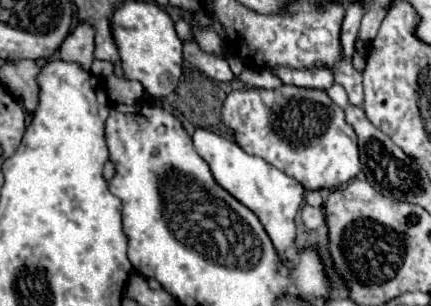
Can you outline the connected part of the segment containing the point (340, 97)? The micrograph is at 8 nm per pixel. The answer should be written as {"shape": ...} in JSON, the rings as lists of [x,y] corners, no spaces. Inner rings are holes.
{"shape":[[[333,84],[333,86],[327,90],[327,96],[329,96],[335,104],[339,104],[341,108],[345,108],[345,106],[349,104],[349,100],[347,100],[347,92],[345,92],[339,84]]]}

